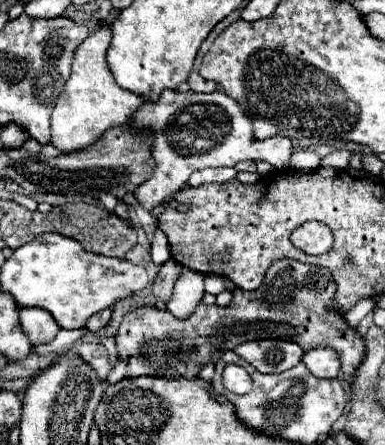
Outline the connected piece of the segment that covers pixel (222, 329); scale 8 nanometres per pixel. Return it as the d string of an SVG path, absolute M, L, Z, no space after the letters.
M283 259L277 261L269 267L263 285L255 291L243 291L237 289L233 293L233 303L223 309L219 305L205 305L199 303L195 313L187 319L177 319L169 311L159 311L157 307L139 307L129 311L121 325L119 331L115 333L115 343L117 343L117 357L127 361L127 377L185 377L185 379L195 379L201 371L211 361L211 355L215 351L231 351L243 341L253 341L253 339L285 339L301 345L305 351L313 347L333 347L339 357L341 357L341 371L347 381L351 381L353 371L361 365L359 361L365 355L365 339L359 337L355 329L351 329L345 321L343 315L333 311L329 303L333 301L335 295L335 283L331 277L331 271L319 265L307 265L301 261L293 259Z

